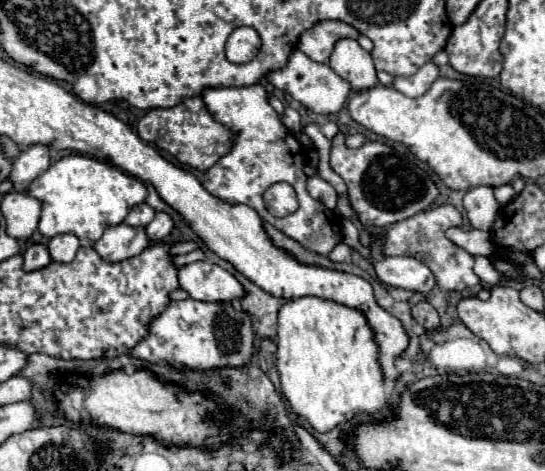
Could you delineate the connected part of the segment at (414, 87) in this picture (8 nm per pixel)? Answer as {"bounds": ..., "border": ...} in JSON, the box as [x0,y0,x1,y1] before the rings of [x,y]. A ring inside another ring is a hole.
{"bounds":[393,62,439,98],"border":[[[429,62],[429,64],[421,66],[409,78],[395,78],[393,88],[399,90],[399,92],[403,92],[405,96],[417,98],[417,96],[421,96],[421,94],[425,94],[429,90],[429,86],[437,80],[437,76],[439,76],[439,68],[433,62]]]}

